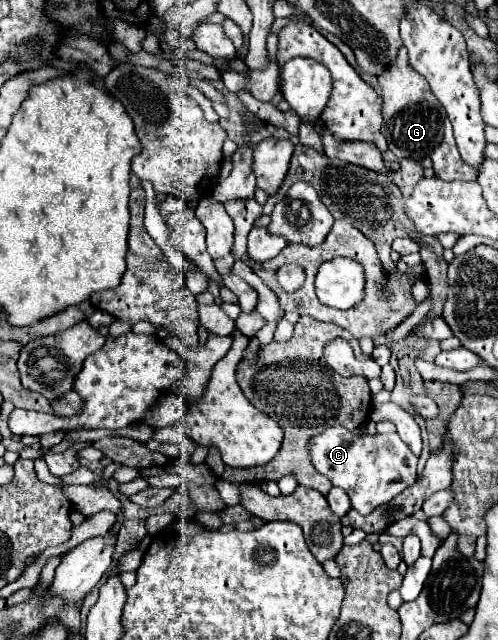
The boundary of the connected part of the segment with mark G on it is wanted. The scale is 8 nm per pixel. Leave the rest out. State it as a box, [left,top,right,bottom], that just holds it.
[378,47,446,161]

